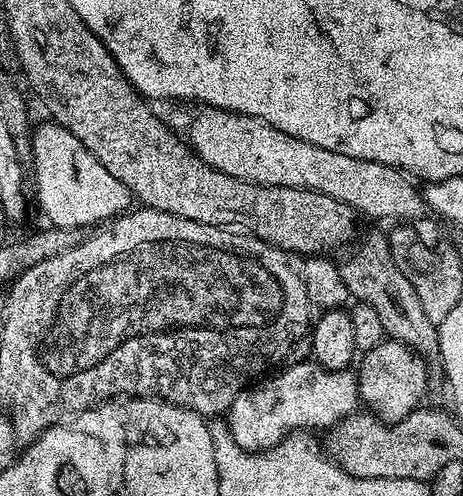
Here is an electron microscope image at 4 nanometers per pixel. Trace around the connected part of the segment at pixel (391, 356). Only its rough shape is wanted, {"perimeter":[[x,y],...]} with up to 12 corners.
{"perimeter":[[391,340],[363,351],[361,403],[381,422],[421,405],[427,361]]}

